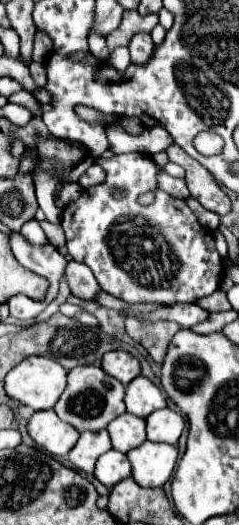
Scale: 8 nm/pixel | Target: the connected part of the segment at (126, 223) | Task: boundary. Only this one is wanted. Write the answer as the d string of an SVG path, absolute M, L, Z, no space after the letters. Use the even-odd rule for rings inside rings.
M129 152L129 154L115 154L113 158L97 158L95 160L107 174L107 180L103 184L91 186L81 192L79 200L73 204L67 204L61 214L61 226L67 236L67 248L75 262L87 264L101 290L125 300L125 302L197 302L203 296L213 294L219 288L221 276L223 276L223 260L217 254L215 238L211 236L211 230L205 230L195 214L189 210L189 206L183 200L177 200L163 192L157 186L157 174L159 166L155 160L143 152ZM113 188L125 188L127 196L123 200L113 200L111 190ZM153 192L155 200L149 206L139 204L139 196ZM173 254L177 260L177 270L173 276Z

